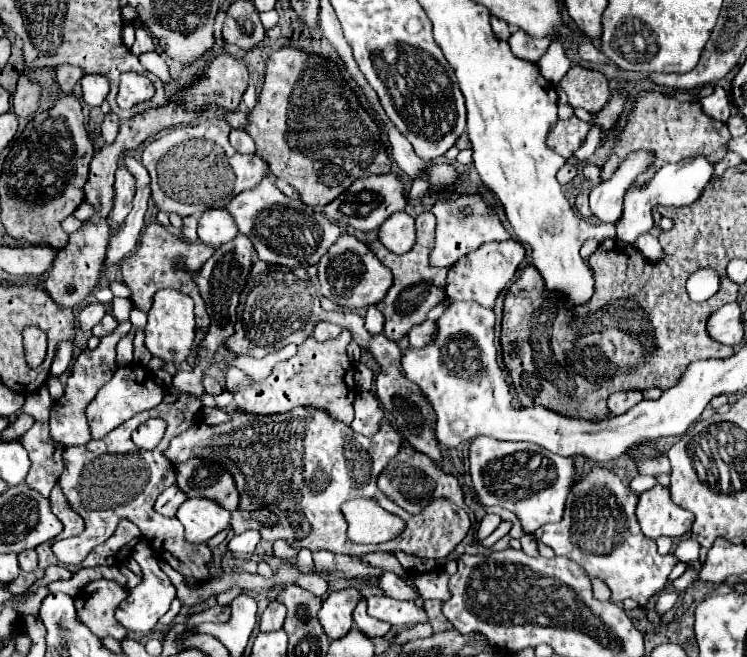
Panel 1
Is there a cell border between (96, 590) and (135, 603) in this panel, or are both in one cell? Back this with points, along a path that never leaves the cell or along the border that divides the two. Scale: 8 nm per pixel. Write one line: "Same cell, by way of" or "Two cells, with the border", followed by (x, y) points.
Two cells, with the border (128, 590), (128, 597), (121, 601), (121, 604), (115, 611), (115, 619), (130, 634)

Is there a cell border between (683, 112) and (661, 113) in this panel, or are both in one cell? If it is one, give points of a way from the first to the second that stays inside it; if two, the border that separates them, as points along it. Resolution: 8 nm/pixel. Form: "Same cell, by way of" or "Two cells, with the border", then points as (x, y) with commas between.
Same cell, by way of (671, 112)

